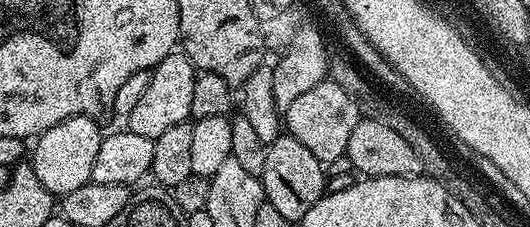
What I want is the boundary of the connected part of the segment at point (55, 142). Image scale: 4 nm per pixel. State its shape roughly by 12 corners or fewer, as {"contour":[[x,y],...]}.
{"contour":[[92,116],[36,137],[31,163],[54,197],[92,181],[103,139]]}

